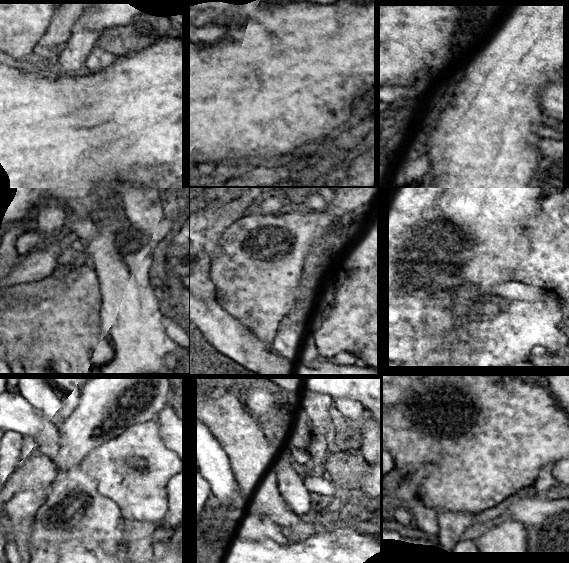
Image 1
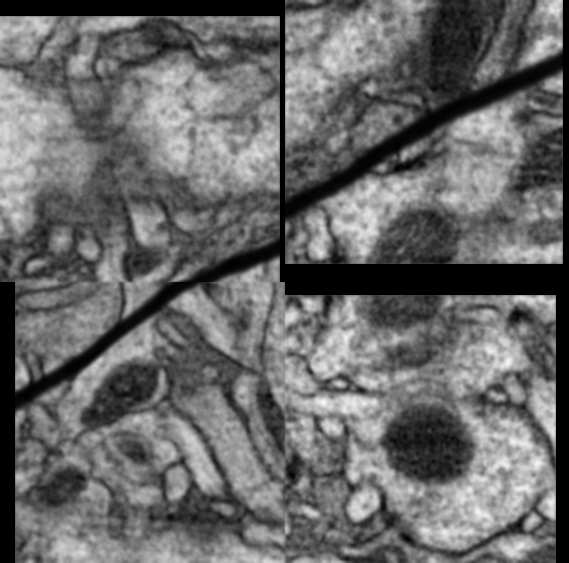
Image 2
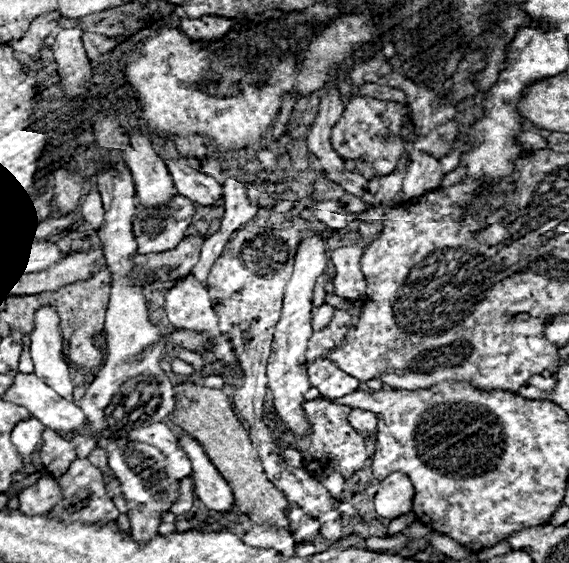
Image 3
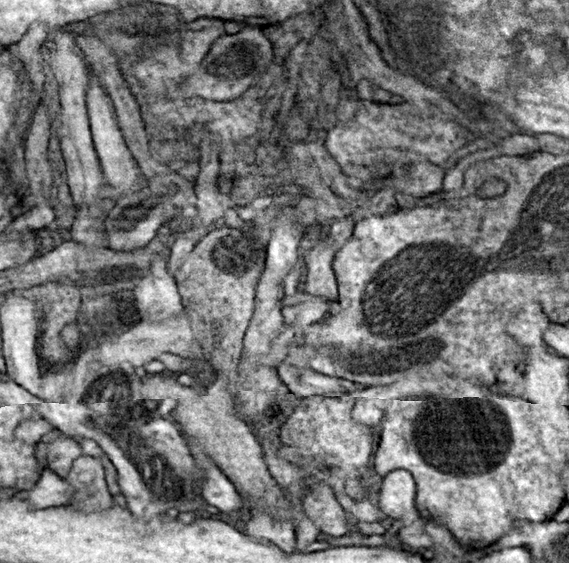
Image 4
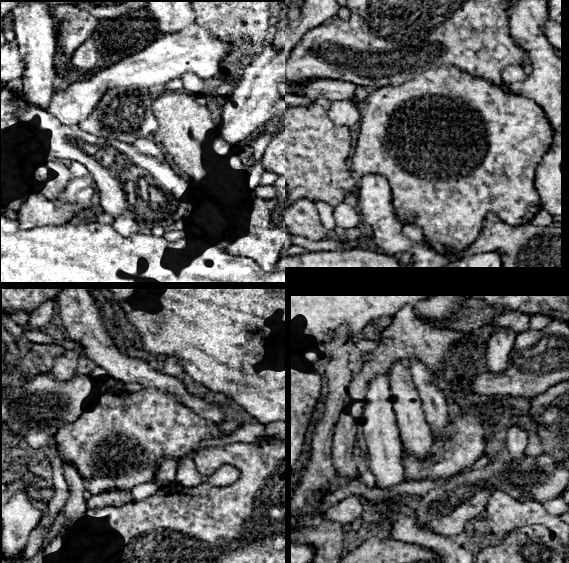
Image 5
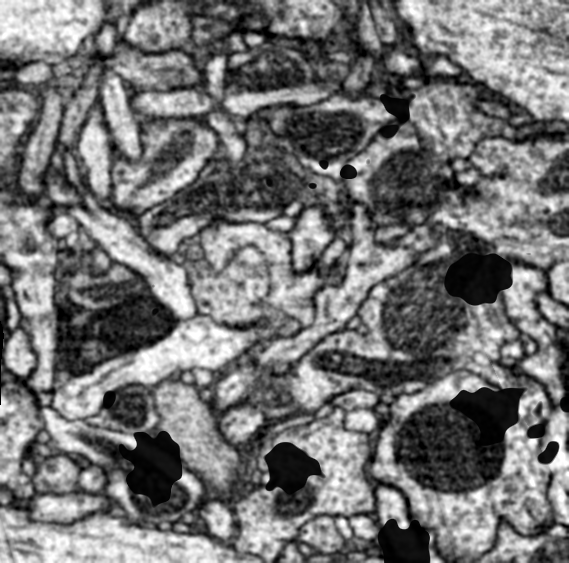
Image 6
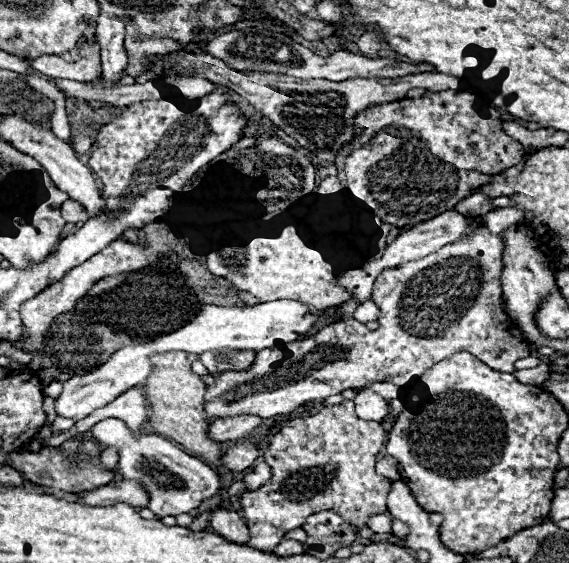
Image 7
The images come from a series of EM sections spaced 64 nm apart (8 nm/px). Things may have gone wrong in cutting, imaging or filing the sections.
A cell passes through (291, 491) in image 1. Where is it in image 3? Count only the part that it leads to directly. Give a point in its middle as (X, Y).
(306, 529)

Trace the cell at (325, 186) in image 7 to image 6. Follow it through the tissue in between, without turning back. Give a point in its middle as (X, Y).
(313, 233)

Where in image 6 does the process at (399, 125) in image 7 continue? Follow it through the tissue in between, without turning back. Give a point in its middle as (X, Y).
(415, 167)

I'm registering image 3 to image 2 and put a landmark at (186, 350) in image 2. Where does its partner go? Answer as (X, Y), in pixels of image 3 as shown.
(191, 362)

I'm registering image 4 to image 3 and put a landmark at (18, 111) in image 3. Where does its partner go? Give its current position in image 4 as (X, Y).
(15, 114)

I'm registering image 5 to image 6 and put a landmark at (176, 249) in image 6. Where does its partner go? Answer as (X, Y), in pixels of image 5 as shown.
(461, 530)

